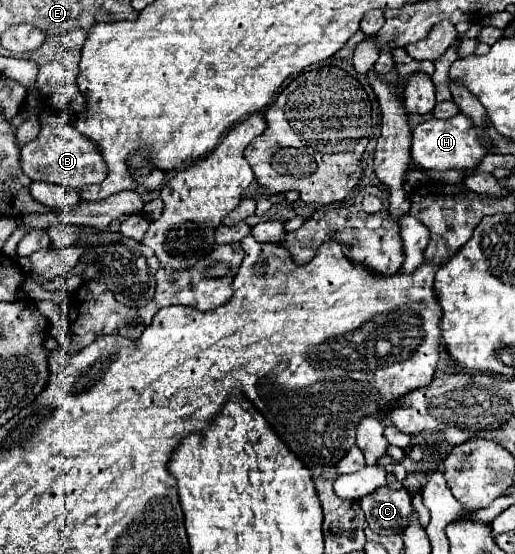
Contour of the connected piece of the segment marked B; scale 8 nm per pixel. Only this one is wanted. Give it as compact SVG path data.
M55 110L40 113L40 133L36 139L28 141L20 149L20 169L32 181L50 181L68 185L76 191L82 191L88 185L102 183L106 177L106 165L100 155L98 145L88 137L78 133L70 122L69 115Z

